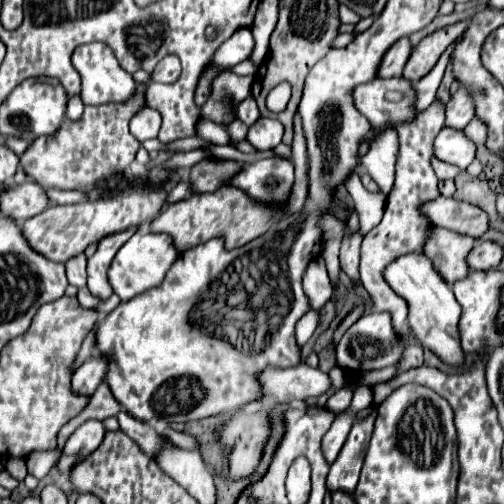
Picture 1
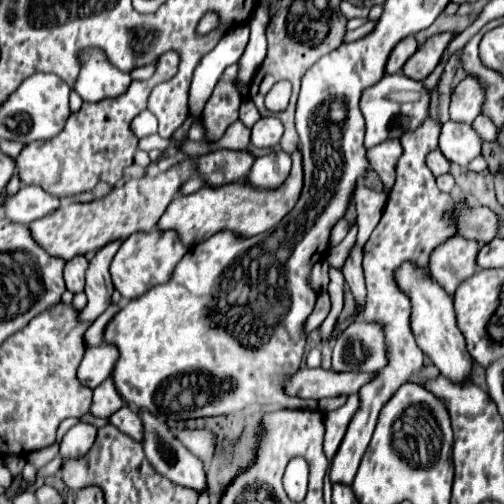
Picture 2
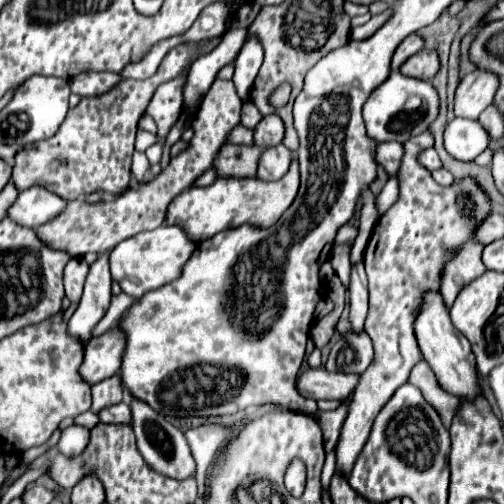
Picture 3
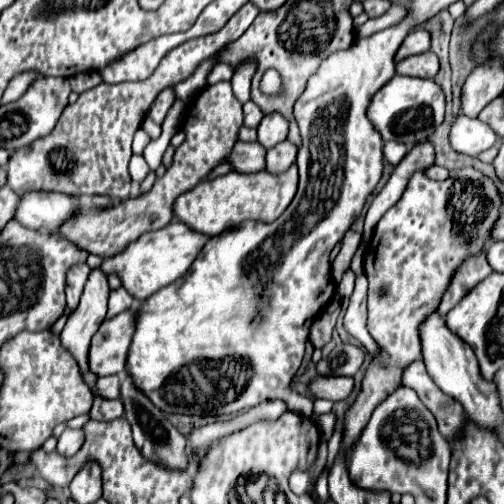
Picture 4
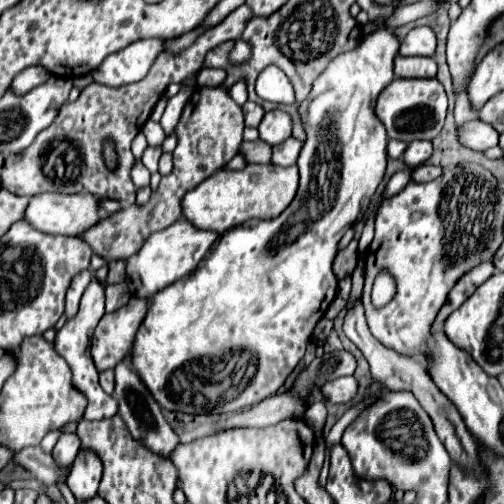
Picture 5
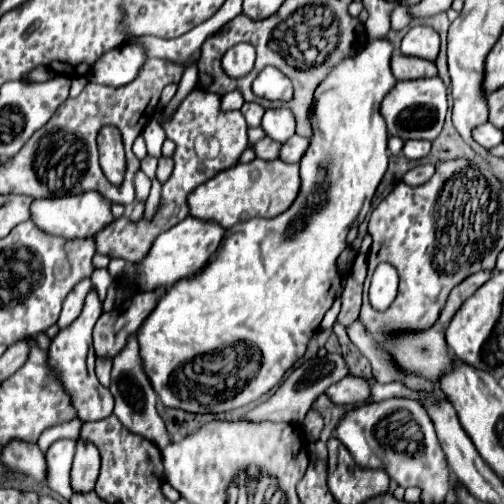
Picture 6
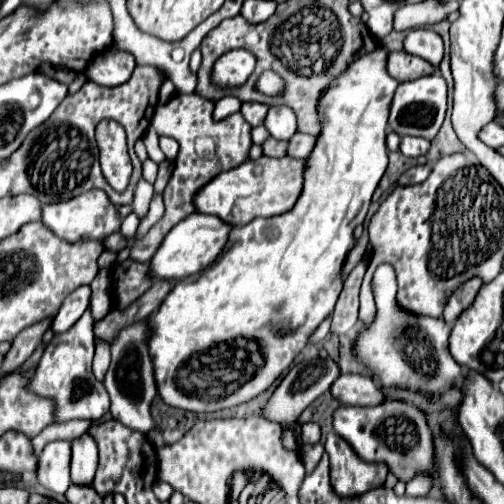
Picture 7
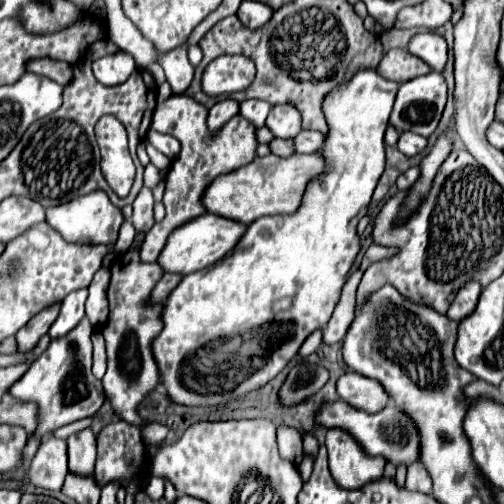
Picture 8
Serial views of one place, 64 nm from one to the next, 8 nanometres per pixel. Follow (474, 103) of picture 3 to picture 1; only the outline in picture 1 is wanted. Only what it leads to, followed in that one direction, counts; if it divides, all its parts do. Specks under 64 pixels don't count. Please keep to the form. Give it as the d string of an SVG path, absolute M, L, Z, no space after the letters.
M458 88L458 92L452 94L452 98L446 104L446 122L444 122L444 126L462 130L462 128L466 128L466 124L472 118L474 118L472 96L468 96L468 92L464 92L464 88Z

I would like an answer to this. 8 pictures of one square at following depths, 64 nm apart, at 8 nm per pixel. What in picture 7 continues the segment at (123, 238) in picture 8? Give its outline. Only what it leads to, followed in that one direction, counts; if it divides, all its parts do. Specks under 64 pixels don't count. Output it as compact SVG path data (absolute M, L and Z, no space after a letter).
M131 212L126 218L123 219L120 232L122 232L123 236L127 238L131 237L135 234L139 224L139 218L134 212Z

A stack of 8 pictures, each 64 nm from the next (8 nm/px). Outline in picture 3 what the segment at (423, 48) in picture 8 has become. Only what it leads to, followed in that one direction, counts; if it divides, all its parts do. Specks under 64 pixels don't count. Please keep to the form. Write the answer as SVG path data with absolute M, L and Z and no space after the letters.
M410 34L410 36L404 38L404 40L400 42L400 46L396 48L396 52L394 52L394 56L392 56L390 68L392 68L392 70L398 70L410 56L414 56L416 52L420 52L422 48L424 48L424 40L422 40L418 34Z

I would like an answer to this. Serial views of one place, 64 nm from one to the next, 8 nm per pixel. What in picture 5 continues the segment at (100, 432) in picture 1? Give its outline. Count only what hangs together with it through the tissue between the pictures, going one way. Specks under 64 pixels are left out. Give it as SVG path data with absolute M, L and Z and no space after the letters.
M62 434L58 444L54 446L52 456L56 456L58 464L70 464L70 462L74 462L78 452L80 452L80 438L78 438L78 434Z

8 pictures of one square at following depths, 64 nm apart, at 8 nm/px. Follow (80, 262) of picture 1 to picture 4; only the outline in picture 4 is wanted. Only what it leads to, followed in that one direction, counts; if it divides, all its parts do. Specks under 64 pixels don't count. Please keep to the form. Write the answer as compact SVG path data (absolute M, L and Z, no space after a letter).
M74 264L68 270L68 276L66 276L66 302L68 302L70 310L76 308L78 300L82 296L82 288L88 280L88 274L90 274L88 264Z

